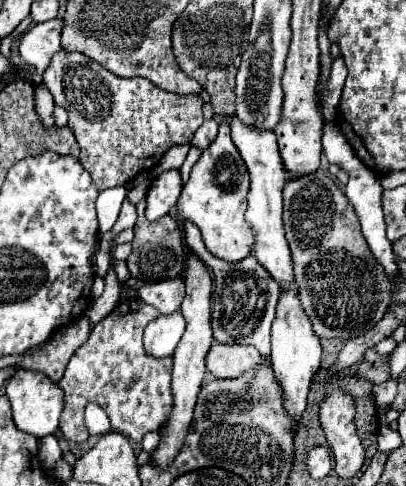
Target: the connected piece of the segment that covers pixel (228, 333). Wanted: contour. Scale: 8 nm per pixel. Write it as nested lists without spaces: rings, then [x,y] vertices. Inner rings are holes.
[[[205,249],[197,251],[201,259],[211,267],[215,277],[213,291],[213,337],[219,343],[239,343],[253,345],[261,355],[271,355],[271,323],[275,317],[275,305],[279,299],[279,285],[265,267],[259,267],[253,257],[247,257],[237,263],[227,263],[211,257]]]

